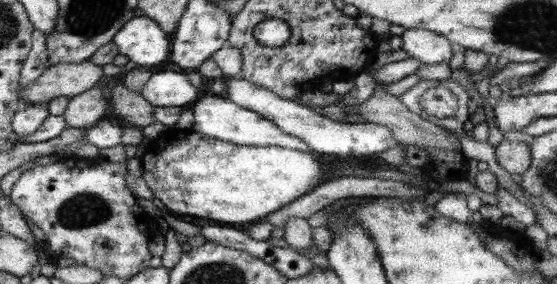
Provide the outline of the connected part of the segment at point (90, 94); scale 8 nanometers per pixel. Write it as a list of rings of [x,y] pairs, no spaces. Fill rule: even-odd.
[[[95,86],[82,95],[71,97],[66,111],[62,115],[68,120],[68,127],[89,128],[101,120],[109,104],[103,88]]]

